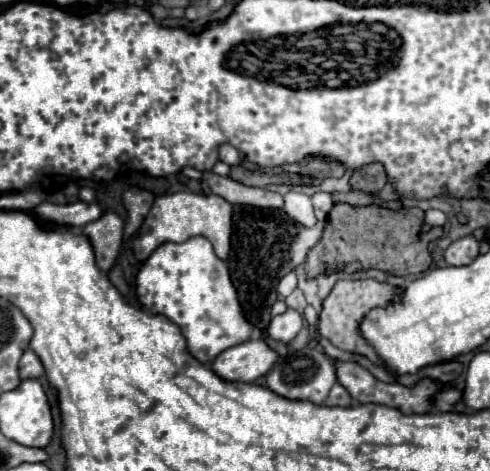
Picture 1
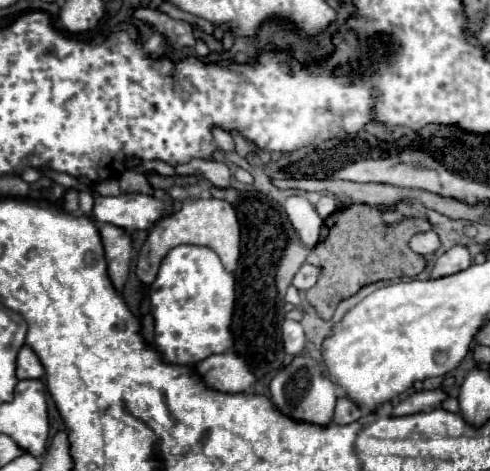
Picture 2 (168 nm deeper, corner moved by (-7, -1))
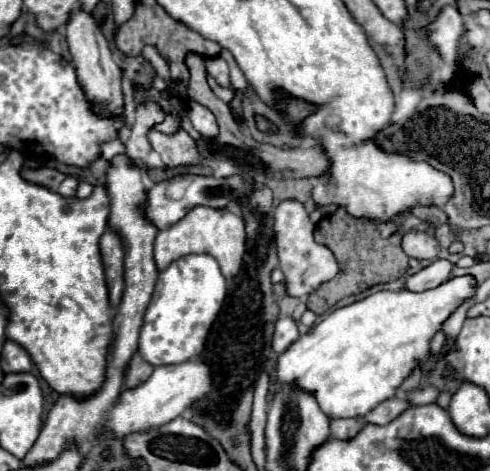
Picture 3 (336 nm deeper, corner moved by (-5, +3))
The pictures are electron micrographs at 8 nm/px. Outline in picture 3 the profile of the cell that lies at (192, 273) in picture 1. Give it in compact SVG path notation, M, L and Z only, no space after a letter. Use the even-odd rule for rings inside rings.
M185 255L159 273L151 303L141 327L141 357L151 365L183 363L205 349L207 335L227 295L225 277L211 255Z

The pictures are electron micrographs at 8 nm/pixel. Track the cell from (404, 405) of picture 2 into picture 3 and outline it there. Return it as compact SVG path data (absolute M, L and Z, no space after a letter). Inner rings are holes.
M393 397L393 399L387 399L383 403L379 403L373 411L369 411L365 415L365 423L377 423L377 425L387 425L389 421L393 421L397 415L401 415L411 403L407 399L399 399L399 397Z

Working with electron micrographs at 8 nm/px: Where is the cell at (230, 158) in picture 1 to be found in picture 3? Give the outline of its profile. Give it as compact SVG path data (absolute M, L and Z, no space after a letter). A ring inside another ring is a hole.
M189 101L187 103L187 117L203 137L217 137L219 125L209 109L205 109L203 105L199 105L195 101Z

